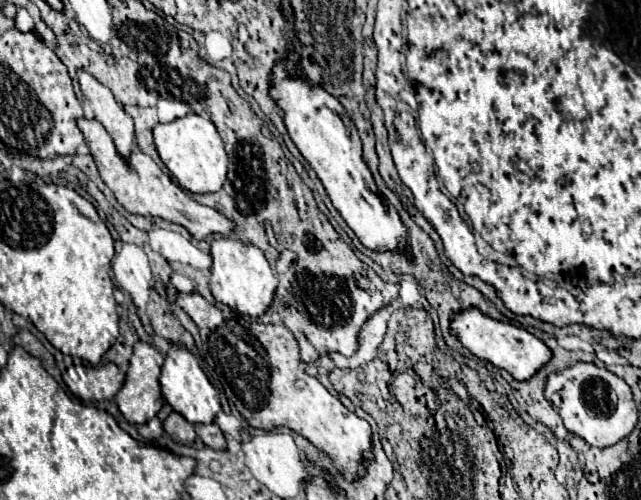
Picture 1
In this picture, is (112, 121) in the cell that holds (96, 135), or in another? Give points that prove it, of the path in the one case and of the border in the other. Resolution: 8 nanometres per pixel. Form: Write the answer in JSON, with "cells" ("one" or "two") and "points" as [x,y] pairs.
{"cells":"two","points":[[91,117],[104,126],[106,132],[110,134],[114,141],[116,152],[125,161],[128,162],[130,154],[137,149]]}

